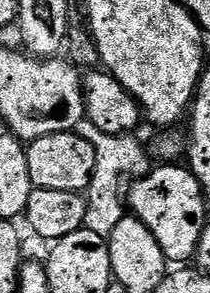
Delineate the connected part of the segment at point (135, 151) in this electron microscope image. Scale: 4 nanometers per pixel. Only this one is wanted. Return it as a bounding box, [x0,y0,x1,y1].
[72,117,154,240]

